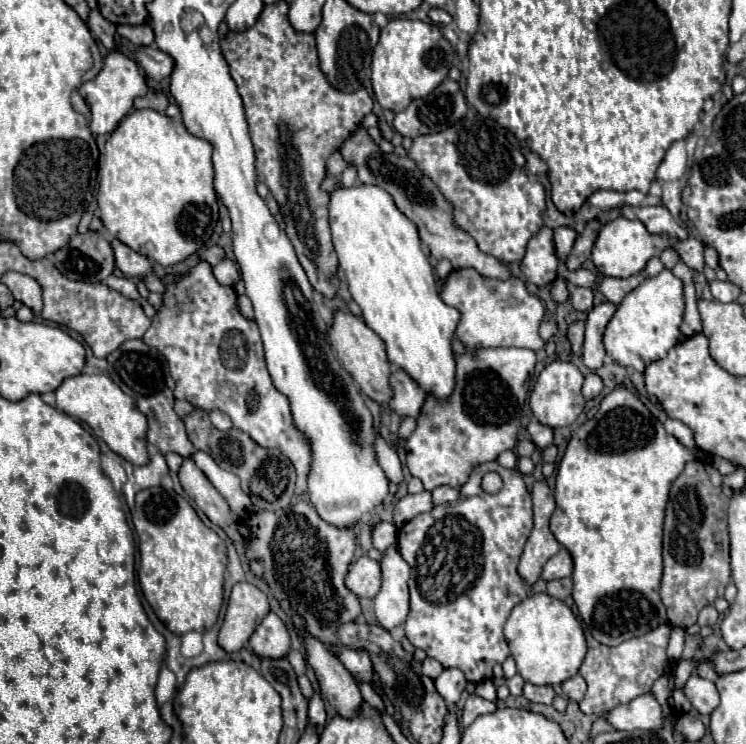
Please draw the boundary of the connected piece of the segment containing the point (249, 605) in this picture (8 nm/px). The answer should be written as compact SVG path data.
M238 582L232 588L228 600L228 610L226 610L224 624L220 628L218 644L228 654L242 650L248 644L254 628L262 622L262 618L268 612L270 606L266 594L248 582Z

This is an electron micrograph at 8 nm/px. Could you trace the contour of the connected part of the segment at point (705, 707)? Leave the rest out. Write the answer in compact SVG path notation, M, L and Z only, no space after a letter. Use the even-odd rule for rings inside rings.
M692 674L692 676L690 676L690 680L688 680L686 686L684 686L684 692L686 692L688 700L692 702L692 708L694 708L698 714L702 714L702 716L710 714L710 712L718 706L718 702L720 702L718 690L716 690L714 682L704 680L704 678L700 678L698 674Z

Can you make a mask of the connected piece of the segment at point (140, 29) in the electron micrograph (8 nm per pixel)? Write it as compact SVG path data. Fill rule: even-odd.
M140 24L140 26L116 26L116 32L130 40L134 46L146 46L154 42L154 32L148 24Z

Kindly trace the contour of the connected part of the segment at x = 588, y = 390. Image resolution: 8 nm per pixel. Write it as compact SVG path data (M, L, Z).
M590 372L590 374L584 378L582 386L584 398L586 398L586 400L592 400L592 398L596 398L596 396L600 394L600 390L602 390L602 380L600 380L600 376L596 376L594 372Z

